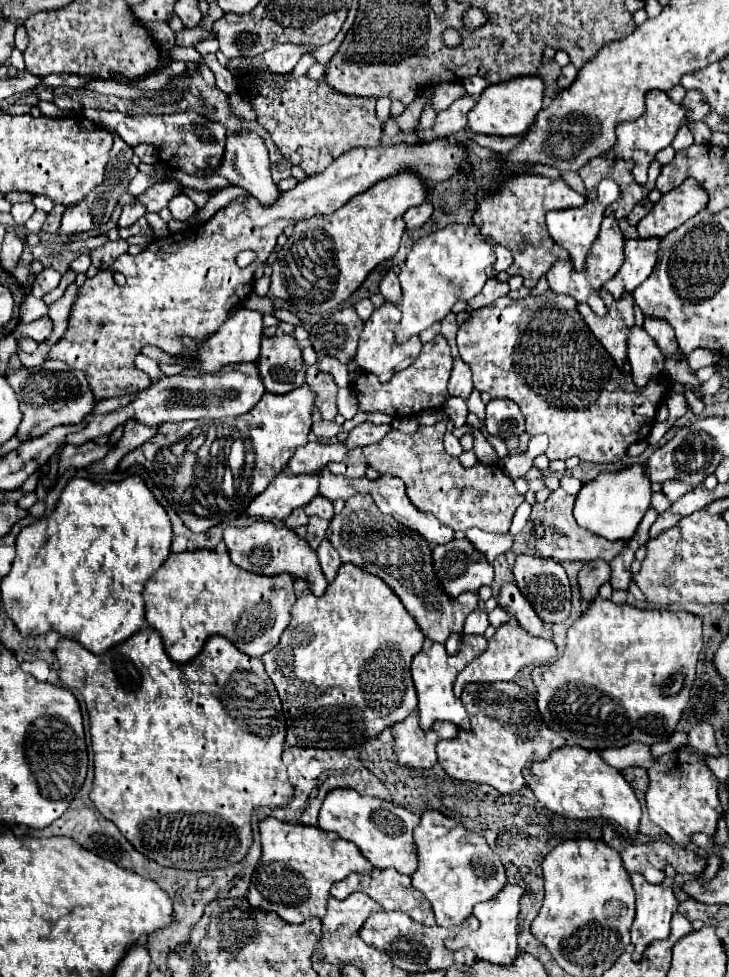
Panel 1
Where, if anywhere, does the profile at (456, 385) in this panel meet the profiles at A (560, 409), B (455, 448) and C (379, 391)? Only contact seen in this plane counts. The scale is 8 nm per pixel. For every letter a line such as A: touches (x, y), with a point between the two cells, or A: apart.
A: touches (470, 370)
B: apart
C: touches (449, 378)

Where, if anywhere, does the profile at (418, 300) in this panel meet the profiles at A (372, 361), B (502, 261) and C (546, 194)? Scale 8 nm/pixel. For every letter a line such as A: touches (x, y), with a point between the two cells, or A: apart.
A: touches (396, 327)
B: touches (495, 257)
C: touches (481, 235)

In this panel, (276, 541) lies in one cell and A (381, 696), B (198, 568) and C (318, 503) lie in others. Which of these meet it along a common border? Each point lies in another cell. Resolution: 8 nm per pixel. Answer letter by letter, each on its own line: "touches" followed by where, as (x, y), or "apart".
A: touches (309, 587)
B: touches (256, 572)
C: apart

